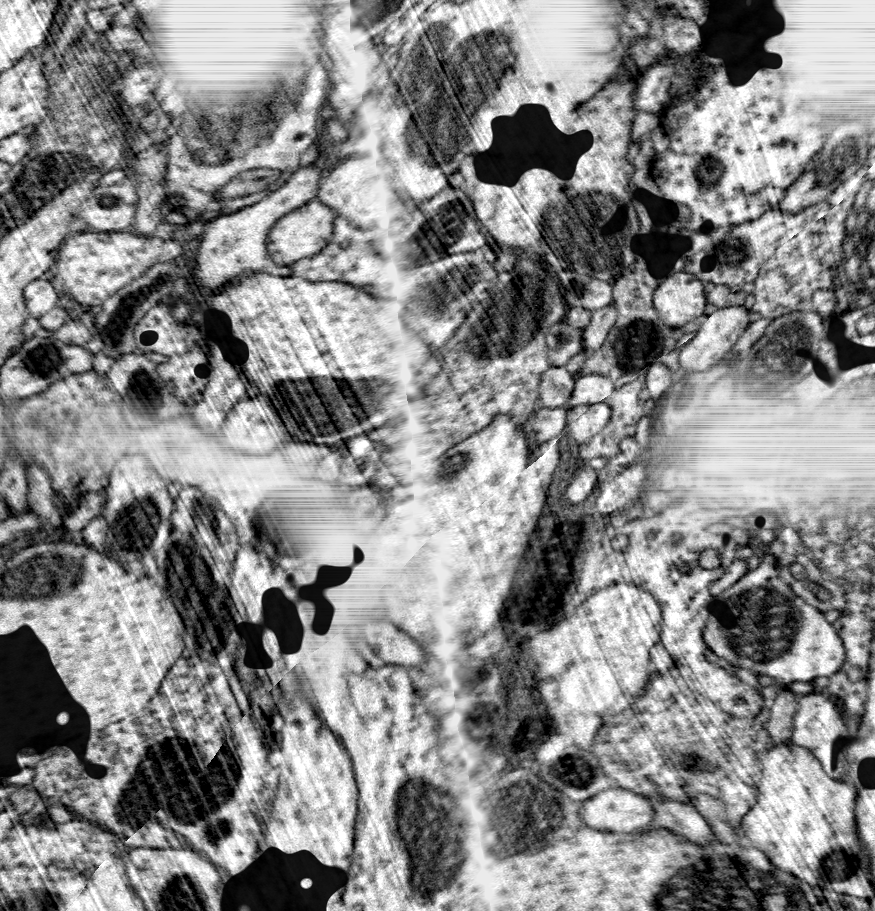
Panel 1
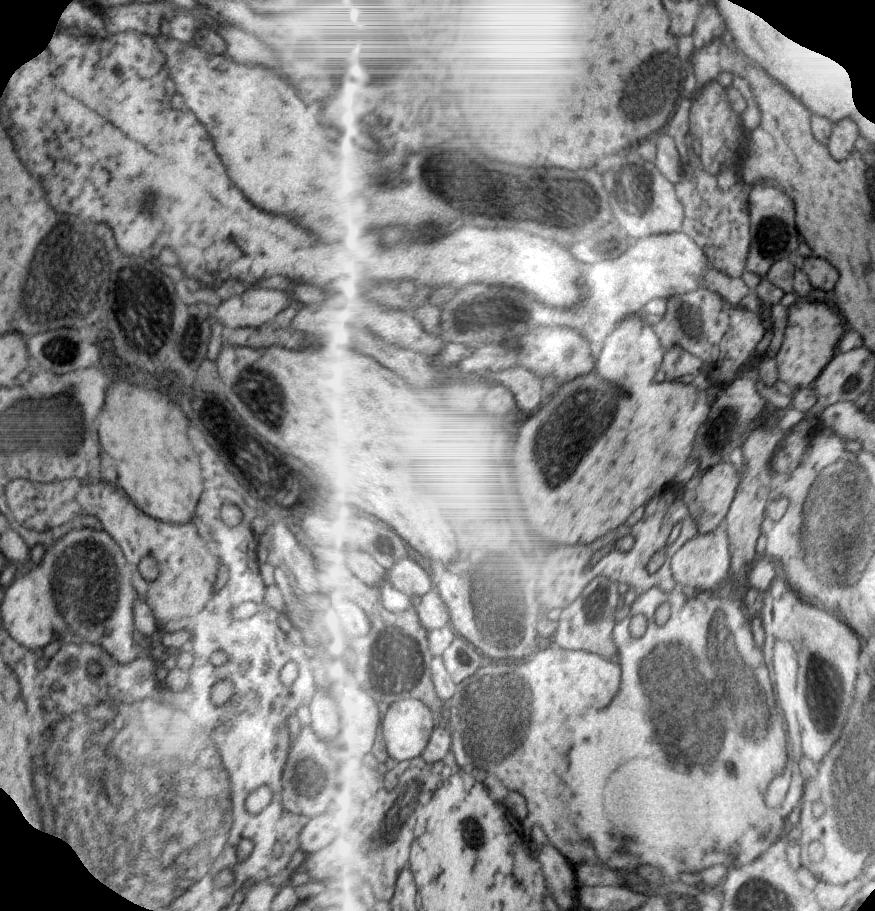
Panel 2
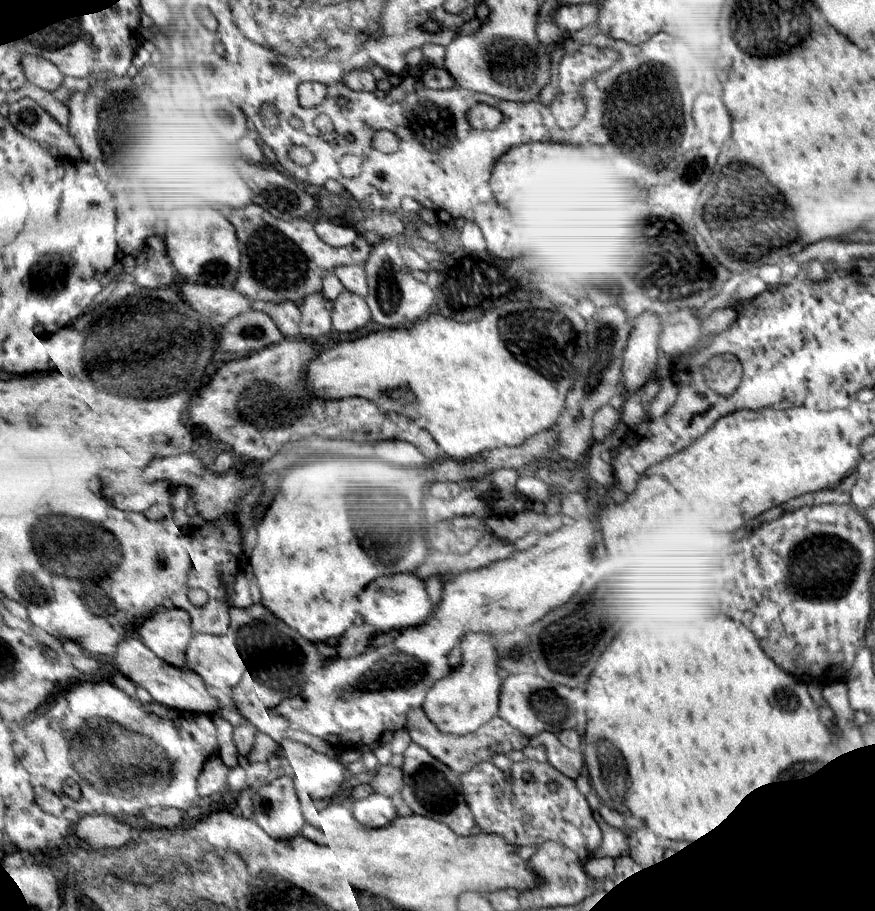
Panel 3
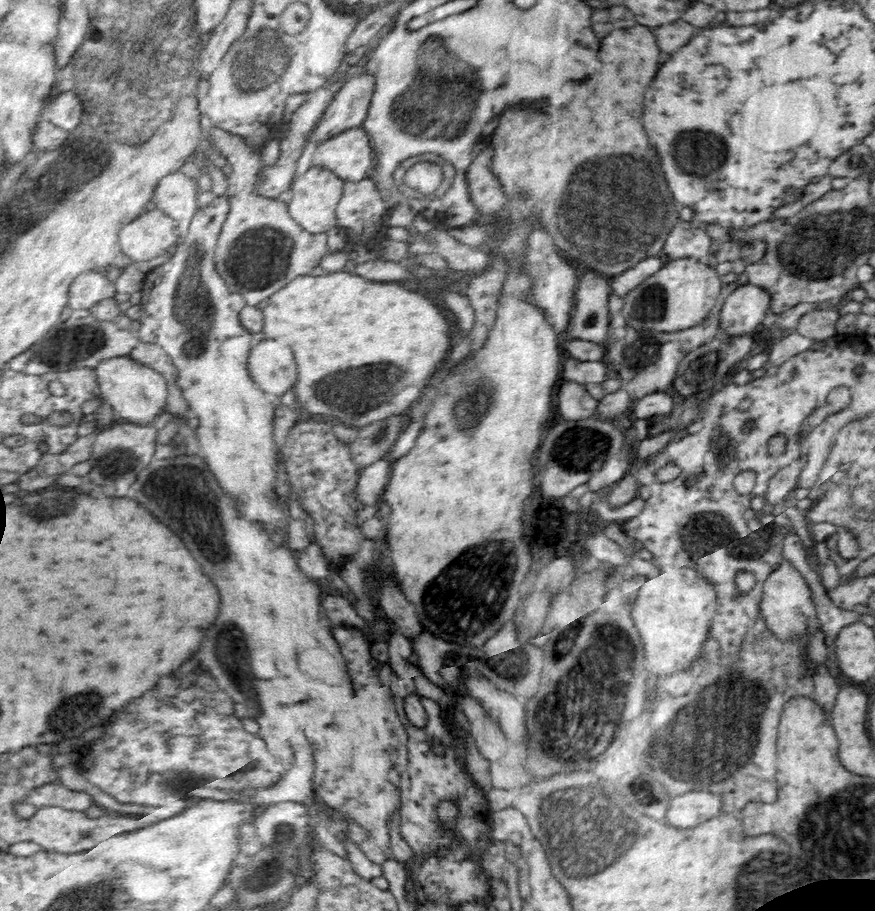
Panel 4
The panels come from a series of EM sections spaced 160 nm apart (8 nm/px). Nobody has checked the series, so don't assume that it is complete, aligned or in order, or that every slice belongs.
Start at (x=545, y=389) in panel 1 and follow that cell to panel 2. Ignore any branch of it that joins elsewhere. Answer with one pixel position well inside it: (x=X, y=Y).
(x=409, y=578)

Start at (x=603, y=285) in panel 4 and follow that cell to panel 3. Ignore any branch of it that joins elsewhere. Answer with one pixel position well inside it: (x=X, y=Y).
(x=247, y=331)

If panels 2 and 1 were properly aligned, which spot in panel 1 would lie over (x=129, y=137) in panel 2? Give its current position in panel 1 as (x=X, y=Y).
(x=397, y=884)

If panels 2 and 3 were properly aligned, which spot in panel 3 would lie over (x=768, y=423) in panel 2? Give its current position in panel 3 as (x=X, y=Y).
(x=272, y=739)

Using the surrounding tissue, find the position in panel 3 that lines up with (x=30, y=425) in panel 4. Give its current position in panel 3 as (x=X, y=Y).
(x=523, y=792)

